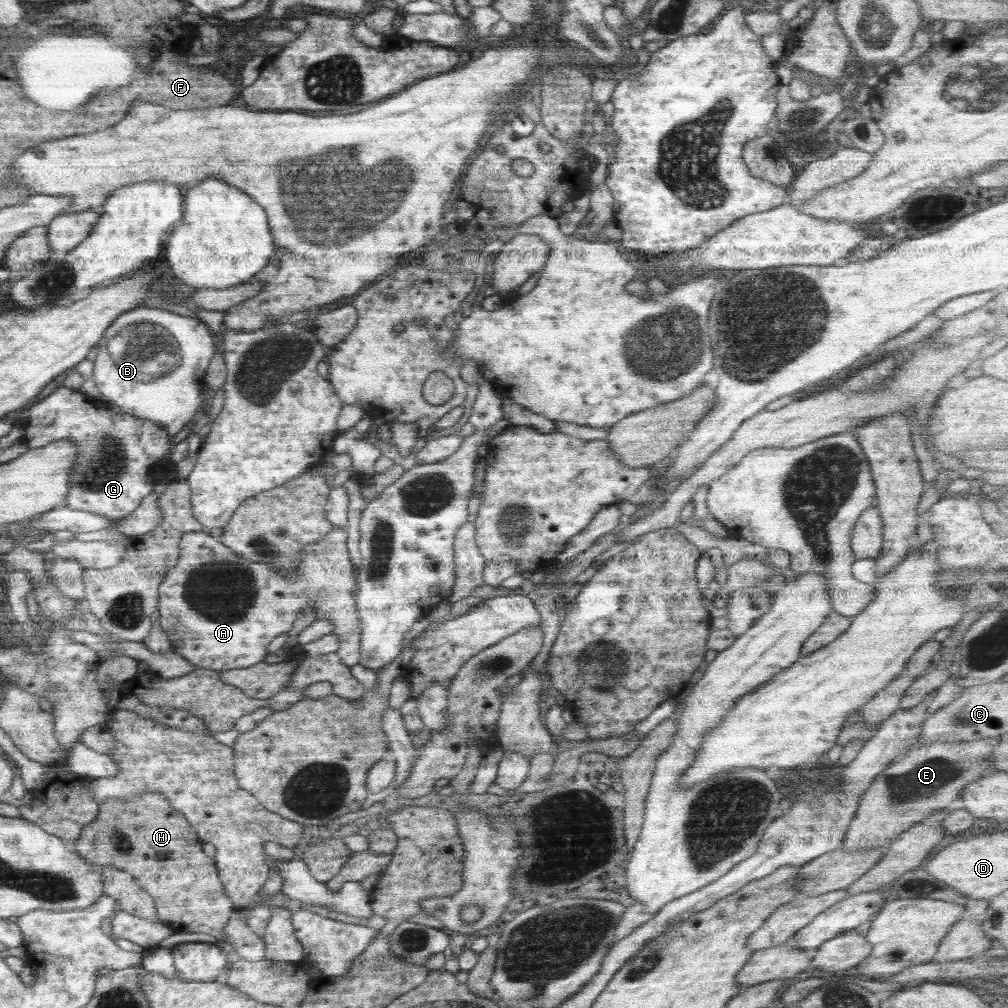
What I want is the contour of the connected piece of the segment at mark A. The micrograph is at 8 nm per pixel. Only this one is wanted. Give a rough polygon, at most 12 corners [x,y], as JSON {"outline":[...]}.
{"outline":[[347,532],[293,571],[210,533],[179,542],[158,589],[172,650],[221,671],[258,664],[305,608],[361,657]]}

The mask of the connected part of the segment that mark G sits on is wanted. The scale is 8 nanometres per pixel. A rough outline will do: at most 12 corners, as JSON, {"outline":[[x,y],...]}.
{"outline":[[62,384],[22,442],[78,443],[68,508],[134,513],[172,448],[154,421]]}

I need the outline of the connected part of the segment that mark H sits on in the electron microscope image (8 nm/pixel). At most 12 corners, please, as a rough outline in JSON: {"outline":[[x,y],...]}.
{"outline":[[158,791],[99,803],[71,841],[134,877],[173,933],[234,912],[215,859]]}

